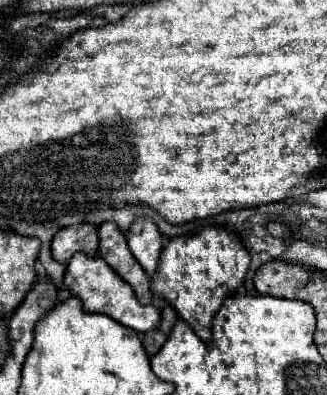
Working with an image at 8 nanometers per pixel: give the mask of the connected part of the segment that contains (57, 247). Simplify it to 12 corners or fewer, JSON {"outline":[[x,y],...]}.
{"outline":[[97,226],[61,228],[51,244],[53,260],[67,264],[75,252],[95,256]]}

